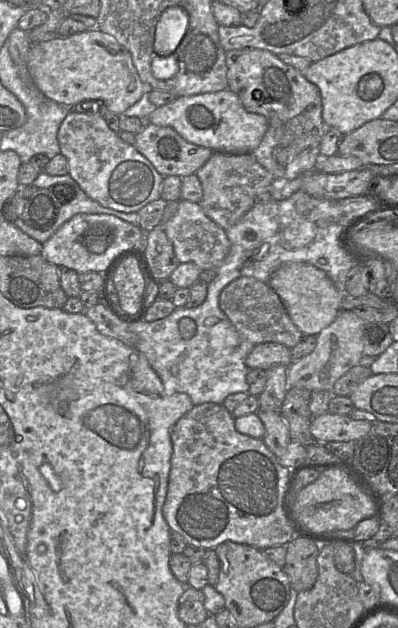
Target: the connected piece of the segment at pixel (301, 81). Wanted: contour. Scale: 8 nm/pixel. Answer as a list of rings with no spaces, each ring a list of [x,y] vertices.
[[[245,48],[227,51],[226,65],[228,89],[240,98],[248,112],[262,115],[268,122],[261,143],[251,153],[253,157],[275,180],[293,180],[312,172],[320,157],[321,140],[331,130],[322,118],[322,101],[318,87],[309,82],[299,70],[281,61],[278,55],[266,50]]]

